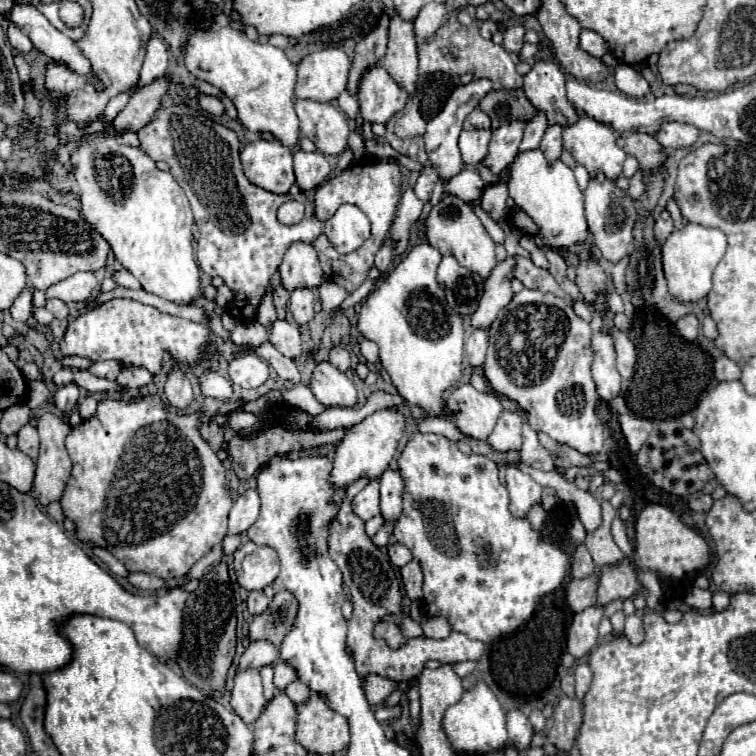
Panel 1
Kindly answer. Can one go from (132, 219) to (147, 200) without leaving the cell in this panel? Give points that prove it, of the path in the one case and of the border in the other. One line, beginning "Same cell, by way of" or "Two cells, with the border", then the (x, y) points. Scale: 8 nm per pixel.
Same cell, by way of (136, 209)

